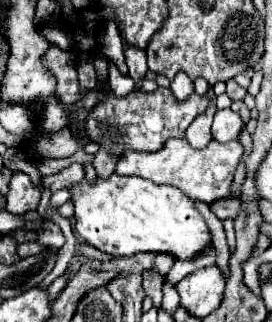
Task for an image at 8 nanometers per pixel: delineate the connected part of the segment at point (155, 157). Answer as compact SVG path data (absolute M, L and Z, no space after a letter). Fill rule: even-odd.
M172 138L156 154L134 154L130 150L116 164L116 174L140 176L140 178L152 180L156 184L170 184L174 188L180 188L192 200L212 204L214 200L226 198L230 194L232 170L236 168L236 158L240 158L240 150L242 150L242 146L236 140L232 140L228 144L220 144L216 140L210 140L210 144L206 148L192 150L188 146L186 138ZM172 150L174 150L174 154L172 154Z

